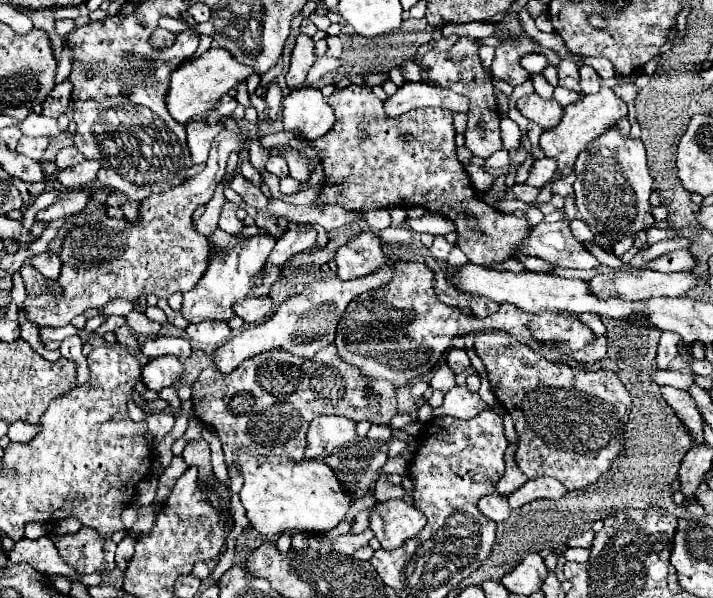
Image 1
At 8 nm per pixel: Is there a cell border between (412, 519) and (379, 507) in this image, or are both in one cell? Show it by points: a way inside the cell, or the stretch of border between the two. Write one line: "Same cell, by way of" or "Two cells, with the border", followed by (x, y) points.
Same cell, by way of (409, 513), (390, 516)

